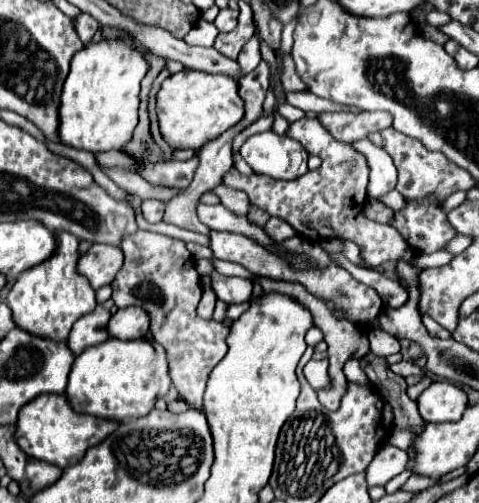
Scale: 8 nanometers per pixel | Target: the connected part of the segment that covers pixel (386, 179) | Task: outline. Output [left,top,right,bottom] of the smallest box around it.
[353,140,397,198]

